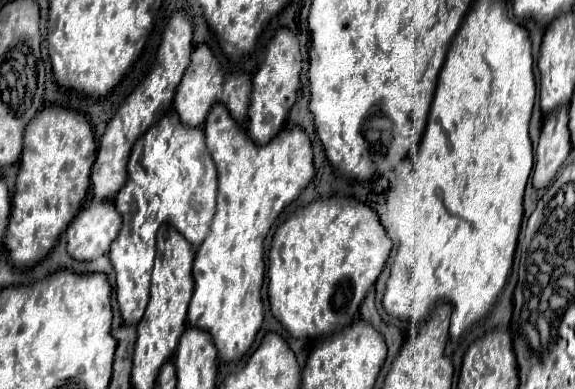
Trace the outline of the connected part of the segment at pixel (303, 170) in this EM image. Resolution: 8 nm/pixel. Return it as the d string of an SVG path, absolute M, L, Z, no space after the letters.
M221 103L213 105L203 129L207 151L211 153L219 173L217 209L211 233L195 255L195 291L187 321L191 327L205 329L211 335L221 363L233 363L251 349L255 335L261 329L261 287L265 277L263 243L279 213L311 183L315 175L313 149L301 127L283 129L267 145L253 143Z

